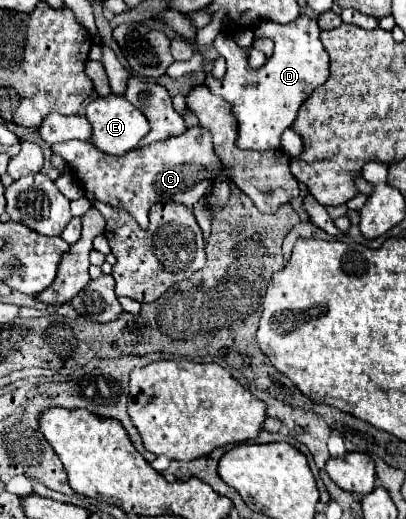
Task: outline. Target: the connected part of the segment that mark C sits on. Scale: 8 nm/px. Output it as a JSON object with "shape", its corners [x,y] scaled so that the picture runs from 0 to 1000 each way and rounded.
{"shape":[[[470,243],[446,262],[382,274],[347,289],[323,289],[303,301],[254,297],[234,289],[224,274],[200,270],[150,274],[126,285],[170,312],[209,370],[224,370],[244,389],[313,405],[352,439],[362,439],[362,412],[382,389],[406,385],[475,397],[485,385],[515,374],[525,351],[549,328],[549,316],[525,293],[520,258],[500,243]]]}

